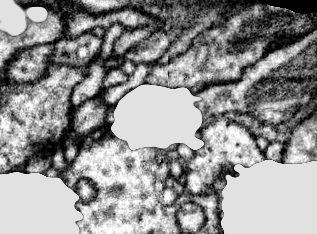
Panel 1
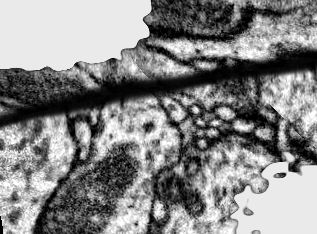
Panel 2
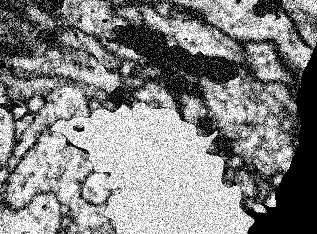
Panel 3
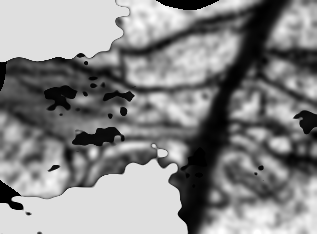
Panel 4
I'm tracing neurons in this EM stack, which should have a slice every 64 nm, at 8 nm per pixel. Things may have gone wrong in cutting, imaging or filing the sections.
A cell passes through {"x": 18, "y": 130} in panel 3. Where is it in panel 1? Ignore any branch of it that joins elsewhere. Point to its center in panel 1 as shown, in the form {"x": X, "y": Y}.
{"x": 273, "y": 153}

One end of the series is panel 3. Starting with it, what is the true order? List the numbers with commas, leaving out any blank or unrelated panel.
3, 1, 2, 4

